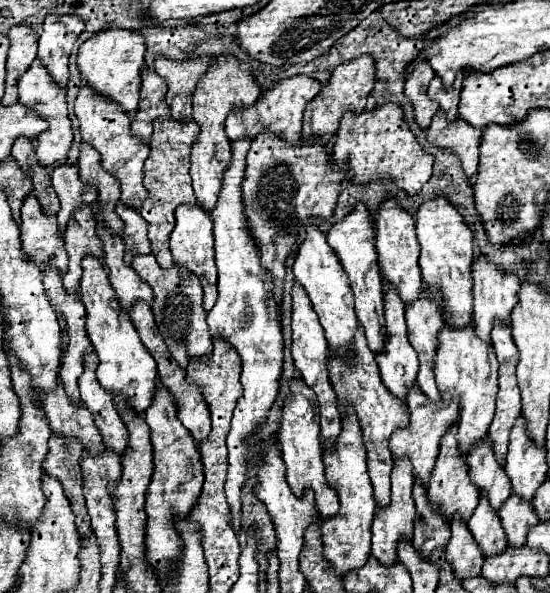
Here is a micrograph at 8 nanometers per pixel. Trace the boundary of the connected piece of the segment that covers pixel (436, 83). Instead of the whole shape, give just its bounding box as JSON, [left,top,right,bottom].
[427,75,463,121]

